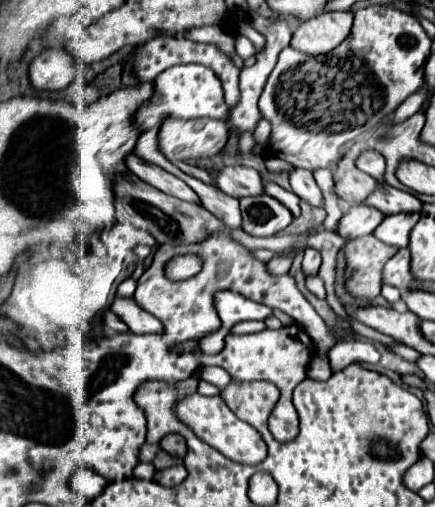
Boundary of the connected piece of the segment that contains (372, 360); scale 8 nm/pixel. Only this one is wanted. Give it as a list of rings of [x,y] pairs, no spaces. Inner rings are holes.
[[[347,340],[339,342],[329,350],[331,370],[343,370],[353,362],[365,362],[365,364],[377,364],[381,360],[381,354],[377,348],[367,340]]]

